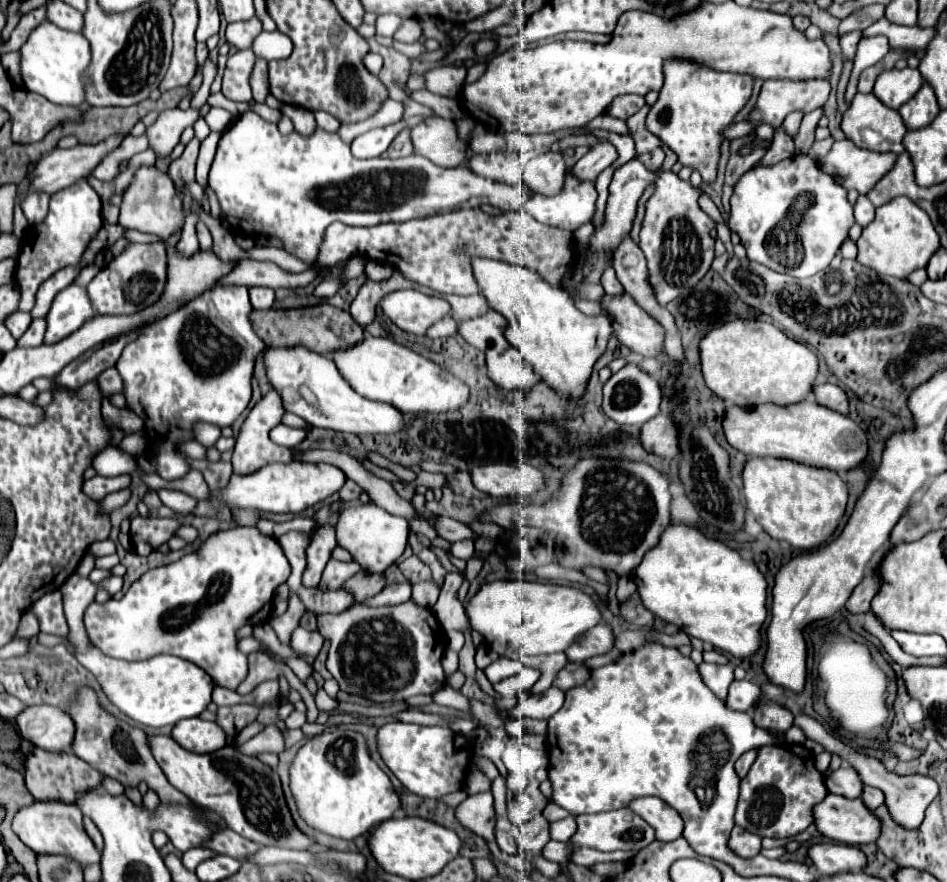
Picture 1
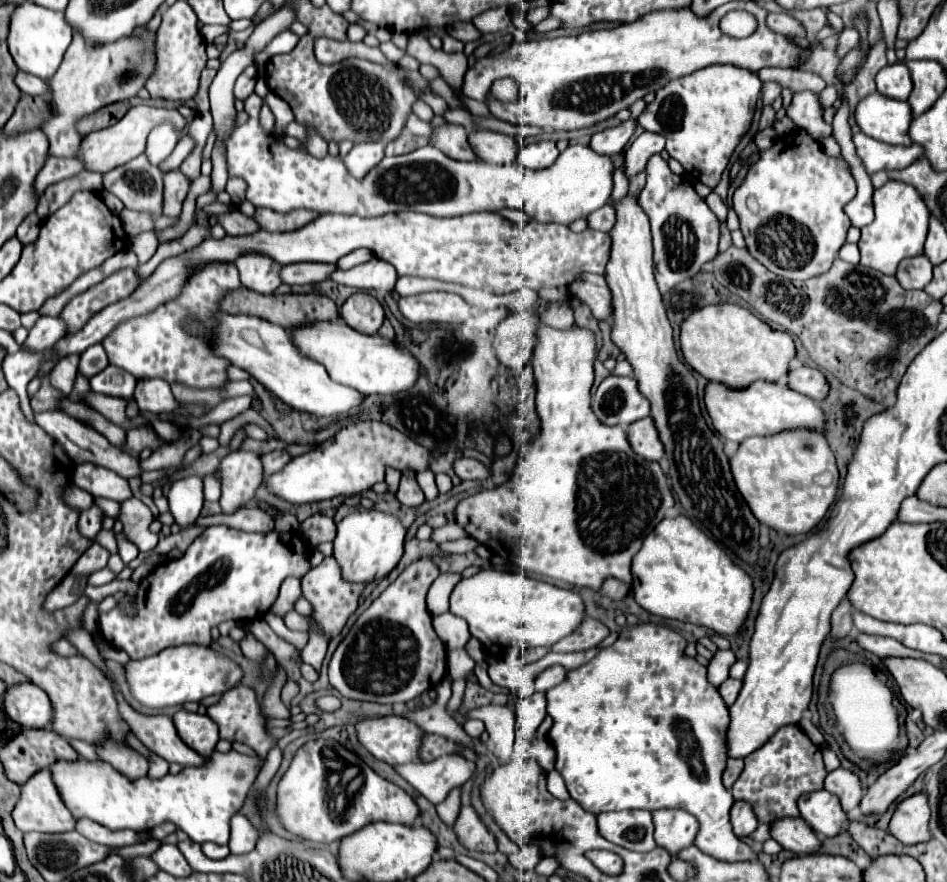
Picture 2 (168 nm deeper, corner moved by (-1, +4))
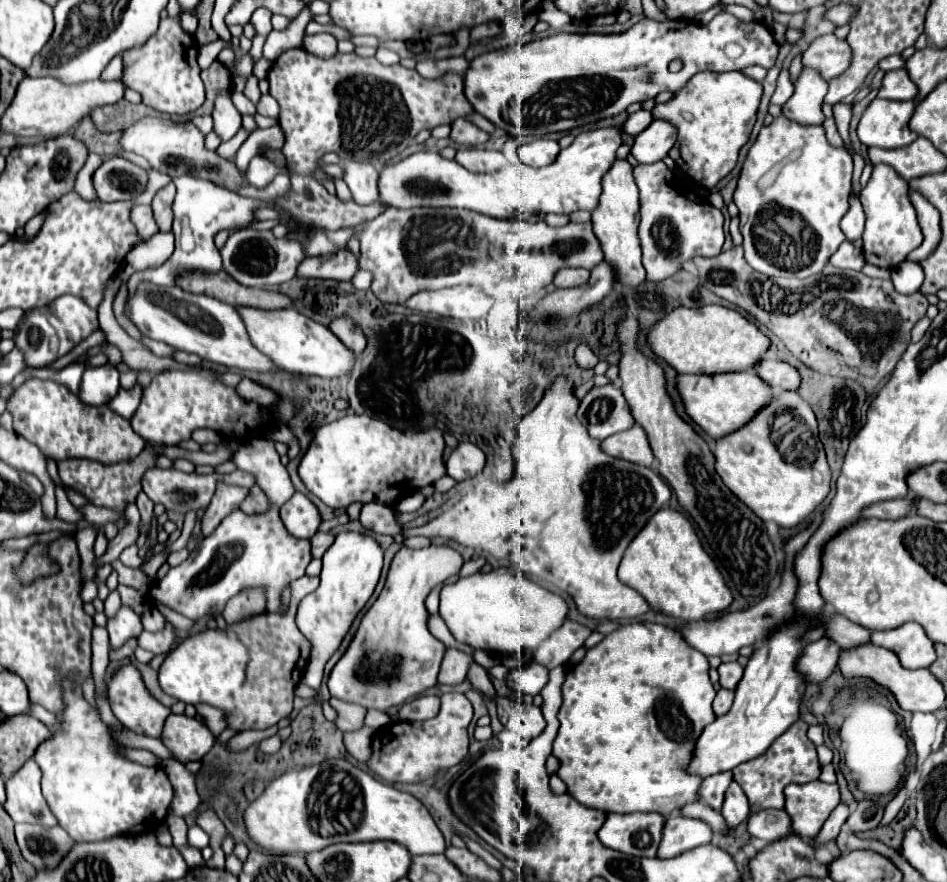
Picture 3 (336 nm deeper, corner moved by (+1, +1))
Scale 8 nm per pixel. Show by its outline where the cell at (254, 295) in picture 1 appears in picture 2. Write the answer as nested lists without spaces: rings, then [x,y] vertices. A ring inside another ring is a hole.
[[[246,253],[234,259],[234,265],[240,273],[240,281],[244,287],[258,293],[274,293],[280,281],[282,265],[264,253]]]

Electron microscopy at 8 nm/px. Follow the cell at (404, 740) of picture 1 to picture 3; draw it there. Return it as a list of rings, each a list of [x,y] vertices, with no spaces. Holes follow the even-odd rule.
[[[330,698],[330,704],[338,710],[338,718],[336,718],[336,726],[342,732],[354,732],[360,730],[364,726],[364,716],[366,710],[358,704],[350,704],[350,702],[340,702],[336,698]]]

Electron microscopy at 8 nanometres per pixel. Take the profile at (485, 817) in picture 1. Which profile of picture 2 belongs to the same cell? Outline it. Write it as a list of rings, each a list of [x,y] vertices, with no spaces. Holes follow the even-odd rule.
[[[464,805],[456,825],[454,833],[460,841],[460,845],[468,851],[478,851],[478,853],[494,853],[496,851],[496,841],[494,835],[486,829],[486,825],[480,821],[476,811],[470,805]]]

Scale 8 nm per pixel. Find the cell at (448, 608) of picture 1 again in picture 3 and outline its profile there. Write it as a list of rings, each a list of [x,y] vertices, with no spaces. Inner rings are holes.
[[[446,648],[442,668],[438,674],[438,684],[460,684],[464,682],[472,664],[472,656],[464,654],[458,648]]]

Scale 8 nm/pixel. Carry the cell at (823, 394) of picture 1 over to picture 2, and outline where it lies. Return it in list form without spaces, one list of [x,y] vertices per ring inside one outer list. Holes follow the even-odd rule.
[[[790,367],[788,371],[788,387],[802,393],[802,395],[808,395],[810,399],[814,401],[822,401],[826,399],[826,391],[828,389],[828,383],[826,383],[826,377],[818,371],[818,369],[810,369],[810,367]]]

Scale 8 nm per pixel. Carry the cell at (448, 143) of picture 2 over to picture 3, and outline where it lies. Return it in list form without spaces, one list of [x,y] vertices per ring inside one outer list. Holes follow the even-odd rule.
[[[460,148],[454,160],[470,172],[496,172],[506,166],[506,158],[502,152],[484,148]]]

